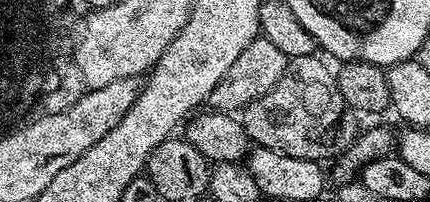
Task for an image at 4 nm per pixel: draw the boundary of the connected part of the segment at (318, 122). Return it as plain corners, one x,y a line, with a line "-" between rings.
318,55
293,58
286,66
286,73
268,92
258,97
253,103
241,110
240,120
247,138
255,146
271,149
284,155
292,155
296,159
325,162
330,153
330,145
322,136
342,117
342,109
347,108
346,100
340,95
340,87
336,87
335,70
329,69
323,58

